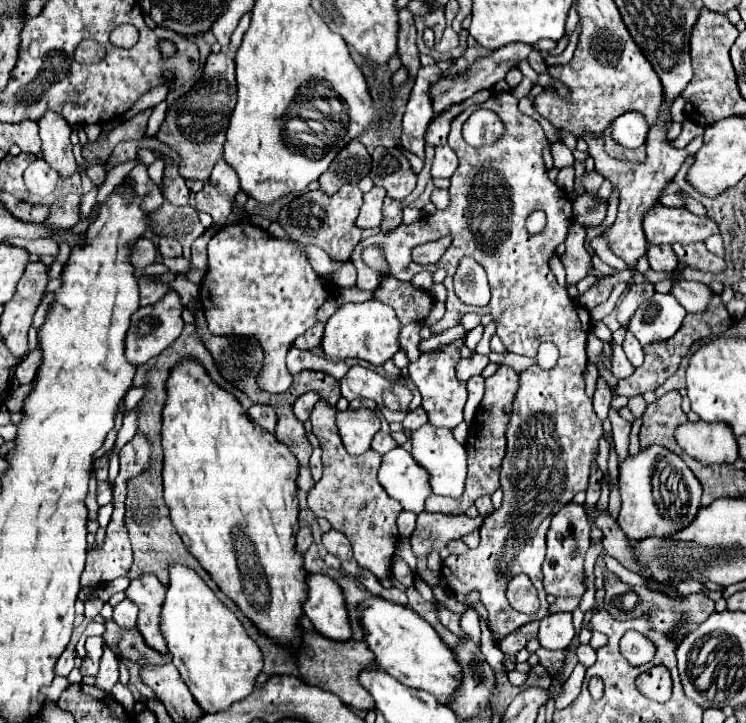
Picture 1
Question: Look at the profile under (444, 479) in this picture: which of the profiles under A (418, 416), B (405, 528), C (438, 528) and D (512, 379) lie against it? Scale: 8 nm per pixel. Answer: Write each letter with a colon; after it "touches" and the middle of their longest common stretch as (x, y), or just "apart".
A: touches (420, 426)
B: apart
C: apart
D: touches (464, 481)

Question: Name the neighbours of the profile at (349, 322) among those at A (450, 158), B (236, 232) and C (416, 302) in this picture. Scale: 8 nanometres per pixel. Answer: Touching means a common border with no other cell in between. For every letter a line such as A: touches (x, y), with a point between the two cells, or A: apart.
A: apart
B: touches (331, 314)
C: touches (391, 307)

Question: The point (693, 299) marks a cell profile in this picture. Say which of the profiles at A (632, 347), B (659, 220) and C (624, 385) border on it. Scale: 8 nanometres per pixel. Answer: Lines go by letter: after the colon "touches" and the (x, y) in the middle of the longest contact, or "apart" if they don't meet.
A: apart
B: apart
C: touches (705, 308)

